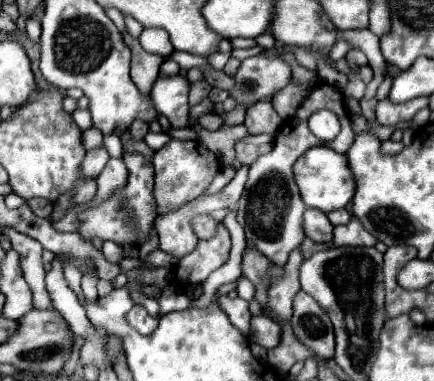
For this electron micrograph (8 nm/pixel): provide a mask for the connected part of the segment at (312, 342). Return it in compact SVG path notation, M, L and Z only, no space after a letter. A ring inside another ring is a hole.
M300 290L294 298L294 316L290 320L296 338L314 352L316 358L334 356L334 328L328 314L316 304L312 296Z

